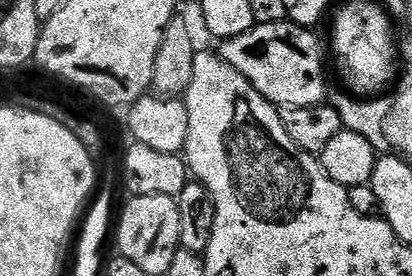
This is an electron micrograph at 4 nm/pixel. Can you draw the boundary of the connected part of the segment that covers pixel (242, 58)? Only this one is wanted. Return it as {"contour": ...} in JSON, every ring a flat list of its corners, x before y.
{"contour":[[288,20,279,24,255,25,243,36,226,38,220,43,219,53,235,72,245,77,263,97,278,108,307,108,320,106,326,101,325,90,325,58,321,55,321,42,313,35,312,29,299,26,296,22]]}

